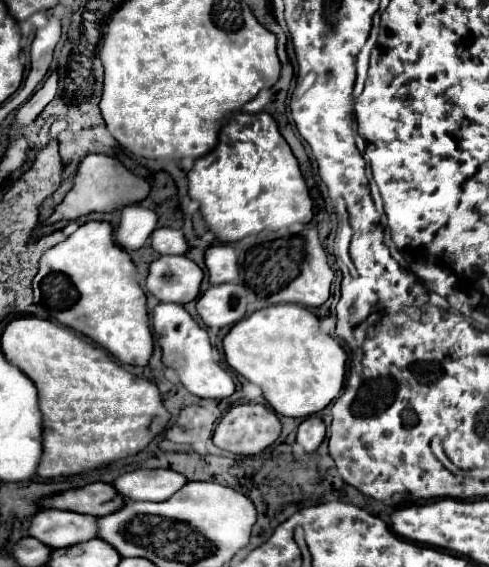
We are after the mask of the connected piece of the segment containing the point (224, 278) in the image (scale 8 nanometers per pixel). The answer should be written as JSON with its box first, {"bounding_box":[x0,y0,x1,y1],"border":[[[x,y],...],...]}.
{"bounding_box":[205,245,237,283],"border":[[[213,245],[205,253],[205,265],[209,271],[209,281],[229,283],[237,277],[237,253],[231,245]]]}

